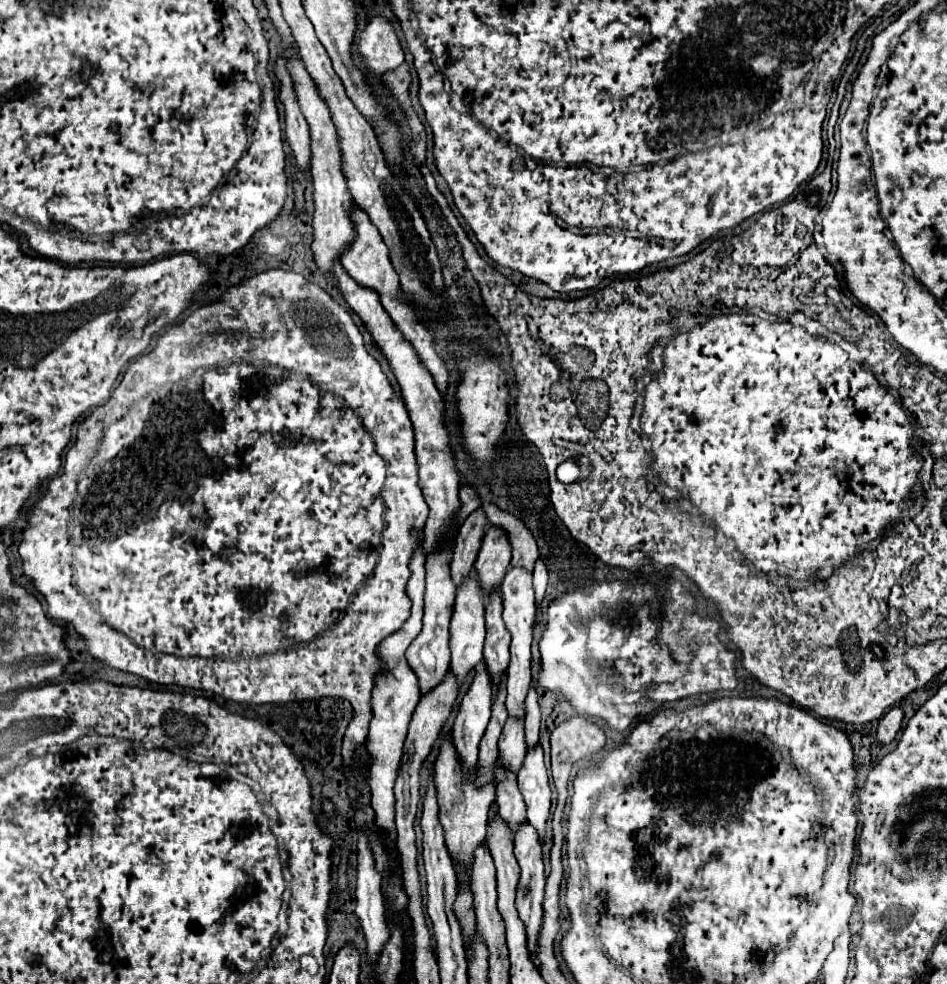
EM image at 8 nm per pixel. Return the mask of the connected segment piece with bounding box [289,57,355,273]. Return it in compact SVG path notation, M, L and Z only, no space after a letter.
M289 57L289 73L295 81L295 91L297 91L297 101L301 105L301 111L309 123L311 129L311 177L313 177L313 185L315 185L315 219L313 219L313 233L315 233L315 241L313 241L313 255L315 255L315 263L323 273L331 273L331 265L333 259L339 255L341 251L345 251L345 245L353 239L355 235L355 225L351 223L349 217L349 209L351 209L351 193L347 189L347 181L345 175L341 171L341 149L339 149L339 139L335 133L335 125L331 121L331 113L327 111L327 105L323 103L323 99L319 97L319 91L313 83L313 79L309 77L309 73L303 67L303 61L297 57Z

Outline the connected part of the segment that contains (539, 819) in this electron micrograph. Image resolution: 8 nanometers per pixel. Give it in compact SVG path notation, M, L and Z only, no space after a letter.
M541 745L527 751L525 763L517 773L517 785L527 803L527 819L531 827L535 827L539 841L545 843L545 825L551 811L551 787Z

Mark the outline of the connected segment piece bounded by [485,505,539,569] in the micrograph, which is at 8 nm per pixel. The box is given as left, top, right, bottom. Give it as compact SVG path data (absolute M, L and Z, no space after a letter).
M485 505L485 513L487 513L487 519L495 527L501 527L507 533L507 539L513 551L511 565L533 569L535 559L539 557L539 549L537 549L537 541L533 533L529 531L529 527L521 519L513 517L511 513L499 511L495 505Z

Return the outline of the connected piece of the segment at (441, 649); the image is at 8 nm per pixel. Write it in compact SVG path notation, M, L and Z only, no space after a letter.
M453 543L439 551L439 555L431 555L425 563L427 569L427 591L425 591L425 617L423 617L423 631L419 637L409 645L405 657L413 673L419 681L421 695L427 695L433 687L437 687L449 669L449 621L451 621L451 607L455 603L455 585L449 573L449 561L453 555Z

